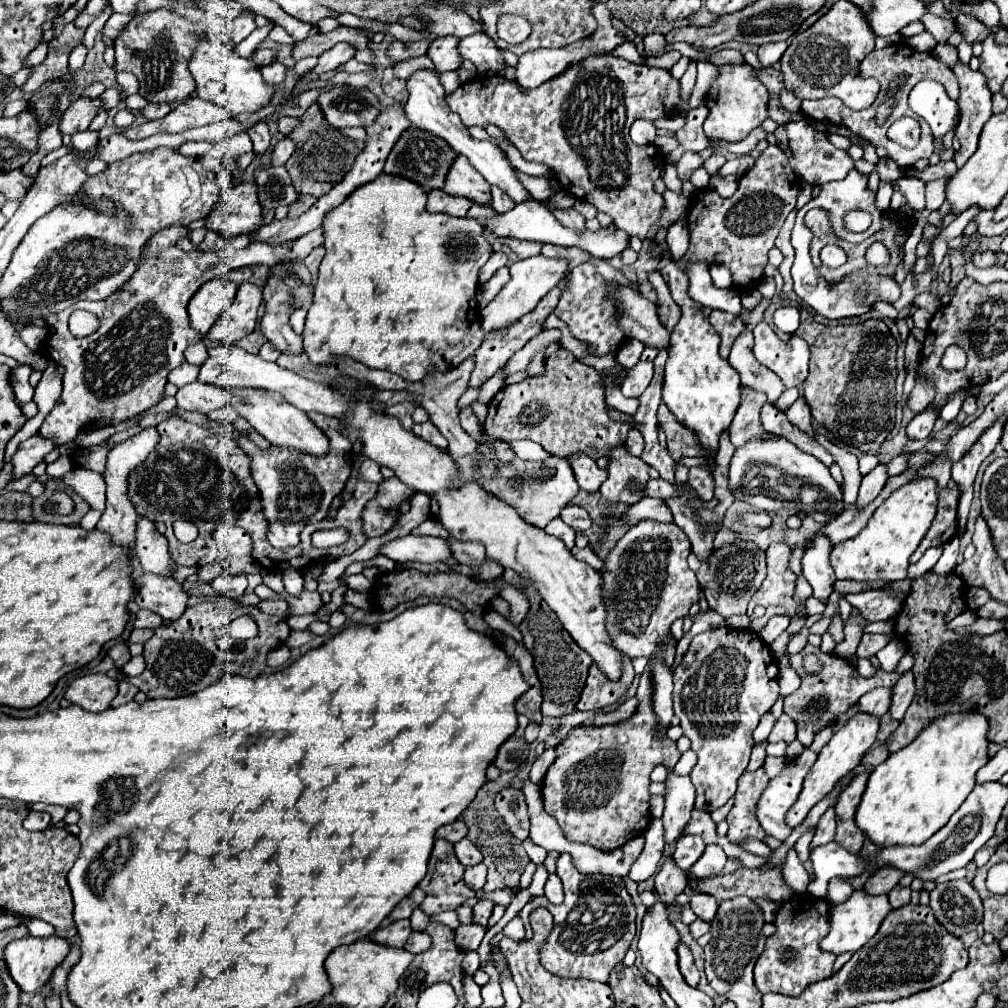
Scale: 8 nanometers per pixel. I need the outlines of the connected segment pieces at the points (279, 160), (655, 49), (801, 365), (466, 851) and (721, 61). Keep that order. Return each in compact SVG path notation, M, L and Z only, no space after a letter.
M285 137L283 141L279 141L279 143L273 147L273 151L271 151L271 165L273 165L273 167L285 165L293 151L295 151L295 145L291 143L289 137Z
M652 33L643 38L645 52L648 54L655 54L661 56L664 54L664 47L667 43L666 38L662 34Z
M761 321L755 329L753 353L759 363L769 367L785 387L797 387L807 377L809 365L809 345L793 335L789 341L781 341L775 331Z
M463 837L461 841L455 843L455 855L465 867L481 863L481 859L483 859L481 851L477 849L477 845L473 845L473 841L469 841L469 837Z
M724 49L711 54L710 62L715 65L724 65L727 63L741 64L744 63L743 55L734 49Z

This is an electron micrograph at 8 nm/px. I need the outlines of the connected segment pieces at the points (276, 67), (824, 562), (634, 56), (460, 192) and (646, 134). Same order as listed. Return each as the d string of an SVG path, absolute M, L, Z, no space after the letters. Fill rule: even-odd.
M273 61L265 67L261 67L261 73L263 73L263 79L269 83L269 85L277 85L283 81L285 77L285 65L279 63L279 61Z
M815 533L807 539L807 547L801 559L803 575L813 587L813 597L817 597L823 603L833 591L833 581L835 581L835 573L831 567L831 551L833 543L829 541L829 537Z
M626 41L615 49L615 54L633 63L643 63L643 58L637 51L636 45L631 41Z
M457 155L457 159L451 163L443 191L455 197L469 197L481 205L487 205L491 201L491 185L467 161L467 157L461 155Z
M635 121L631 125L631 139L639 145L649 145L655 139L655 129L653 121Z

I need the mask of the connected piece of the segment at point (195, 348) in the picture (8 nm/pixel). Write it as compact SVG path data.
M199 341L197 345L191 345L191 347L185 351L185 357L187 357L187 363L201 367L201 365L205 363L205 359L207 359L207 349L205 349L203 341Z

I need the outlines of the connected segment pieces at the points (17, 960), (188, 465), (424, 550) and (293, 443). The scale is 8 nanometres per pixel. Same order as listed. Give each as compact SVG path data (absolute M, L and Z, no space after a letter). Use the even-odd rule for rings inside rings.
M59 935L21 937L7 945L5 961L21 991L35 993L49 981L53 969L67 957L71 943Z
M167 419L157 425L157 431L161 435L161 441L153 449L153 453L145 459L145 463L141 463L131 473L129 495L131 495L139 515L147 515L149 519L163 521L167 525L165 537L169 541L169 551L175 557L175 563L185 565L185 567L201 567L205 563L213 563L217 559L217 545L213 539L213 529L219 523L233 523L233 525L247 529L253 537L253 545L255 545L253 557L257 557L257 561L265 569L279 571L279 573L285 569L305 569L305 567L309 567L309 561L317 561L317 557L325 557L325 551L311 547L311 533L317 529L323 529L325 525L345 525L351 531L349 541L343 543L341 547L337 547L337 551L333 551L333 557L351 555L361 545L365 545L365 541L369 539L367 535L363 535L361 515L363 515L367 503L377 495L379 487L375 483L359 481L351 499L343 507L337 509L335 519L323 519L315 525L305 527L301 533L301 543L297 547L275 549L267 541L269 523L263 513L259 489L251 477L251 459L245 453L241 453L241 455L237 455L233 471L225 469L219 463L217 455L203 445L203 433L209 433L209 431L199 425L193 425L189 421L183 421L183 419ZM177 519L185 519L185 521L191 521L197 525L199 537L193 543L183 545L175 539L171 523Z
M407 535L395 541L389 541L381 547L381 555L403 563L403 561L419 561L419 563L445 563L453 557L451 545L441 537L417 537Z
M229 389L233 393L235 411L251 423L255 431L259 431L271 445L289 447L313 457L325 457L329 453L329 437L307 417L305 411L297 409L289 401L285 401L279 393L259 391L259 389ZM239 401L247 401L247 407L241 407Z

